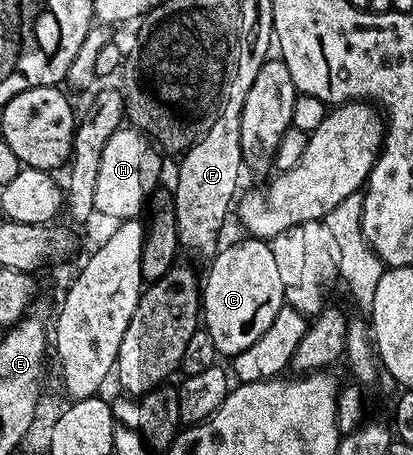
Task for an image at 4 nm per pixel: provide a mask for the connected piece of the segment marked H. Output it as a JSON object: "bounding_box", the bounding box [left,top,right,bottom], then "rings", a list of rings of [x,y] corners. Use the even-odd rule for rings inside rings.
{"bounding_box":[95,125,162,220],"rings":[[[123,125],[115,133],[111,133],[111,138],[107,145],[103,145],[103,157],[99,160],[99,177],[95,184],[95,212],[98,216],[107,213],[121,220],[135,219],[142,213],[141,206],[145,203],[145,198],[157,187],[157,182],[161,179],[161,158],[162,152],[158,150],[152,139],[143,132],[138,131],[132,125]]]}

